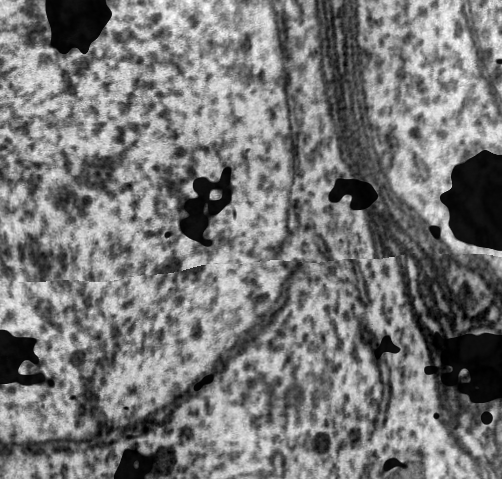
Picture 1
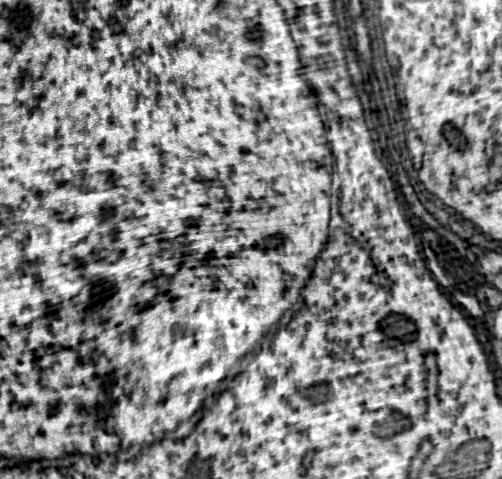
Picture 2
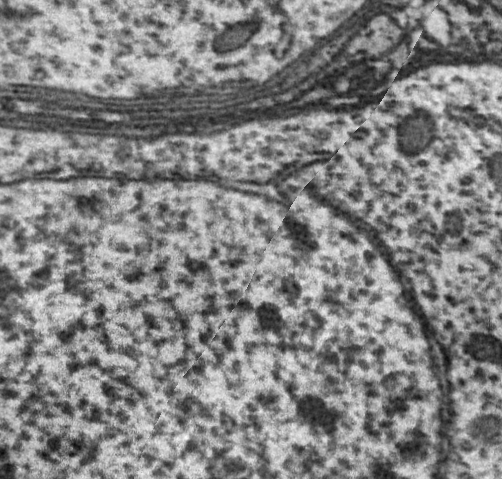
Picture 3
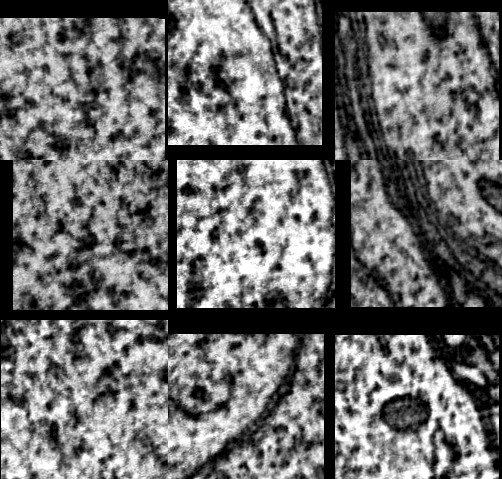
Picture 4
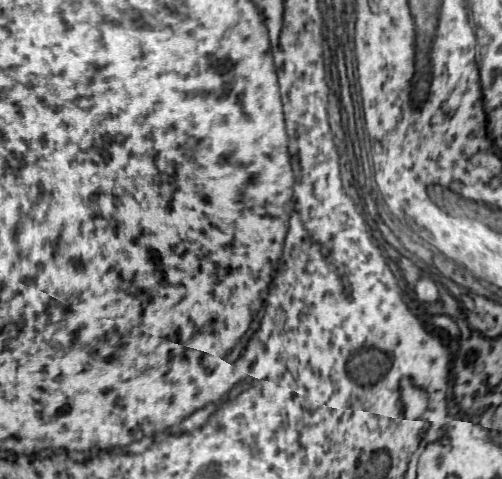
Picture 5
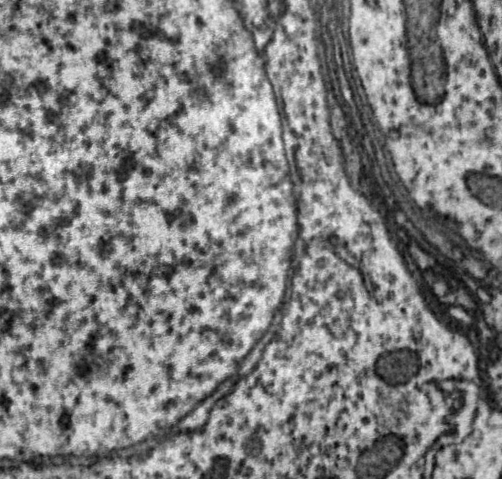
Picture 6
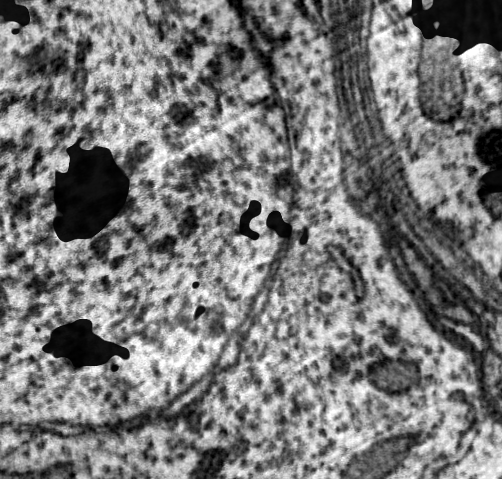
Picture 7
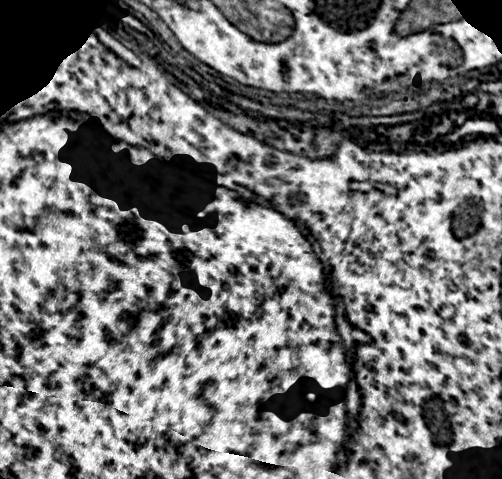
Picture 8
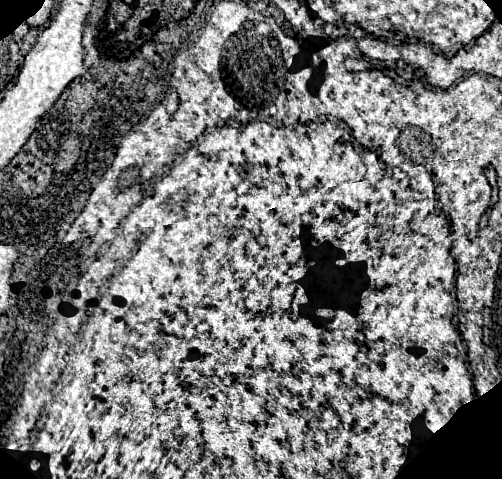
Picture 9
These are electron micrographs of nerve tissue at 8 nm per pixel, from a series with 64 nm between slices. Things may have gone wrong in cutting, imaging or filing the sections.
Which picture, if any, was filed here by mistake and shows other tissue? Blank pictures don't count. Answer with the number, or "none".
9

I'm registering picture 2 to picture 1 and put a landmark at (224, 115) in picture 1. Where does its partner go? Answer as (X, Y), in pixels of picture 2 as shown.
(249, 112)

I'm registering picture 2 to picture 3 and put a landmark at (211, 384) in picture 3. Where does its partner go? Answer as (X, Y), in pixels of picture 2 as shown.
(103, 197)

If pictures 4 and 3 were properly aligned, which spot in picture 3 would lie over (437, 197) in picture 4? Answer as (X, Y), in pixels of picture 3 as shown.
(227, 88)

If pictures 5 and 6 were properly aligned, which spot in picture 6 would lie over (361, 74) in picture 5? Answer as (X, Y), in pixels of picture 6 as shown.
(360, 67)

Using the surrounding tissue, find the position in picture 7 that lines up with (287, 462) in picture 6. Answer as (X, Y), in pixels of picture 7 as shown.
(271, 464)

